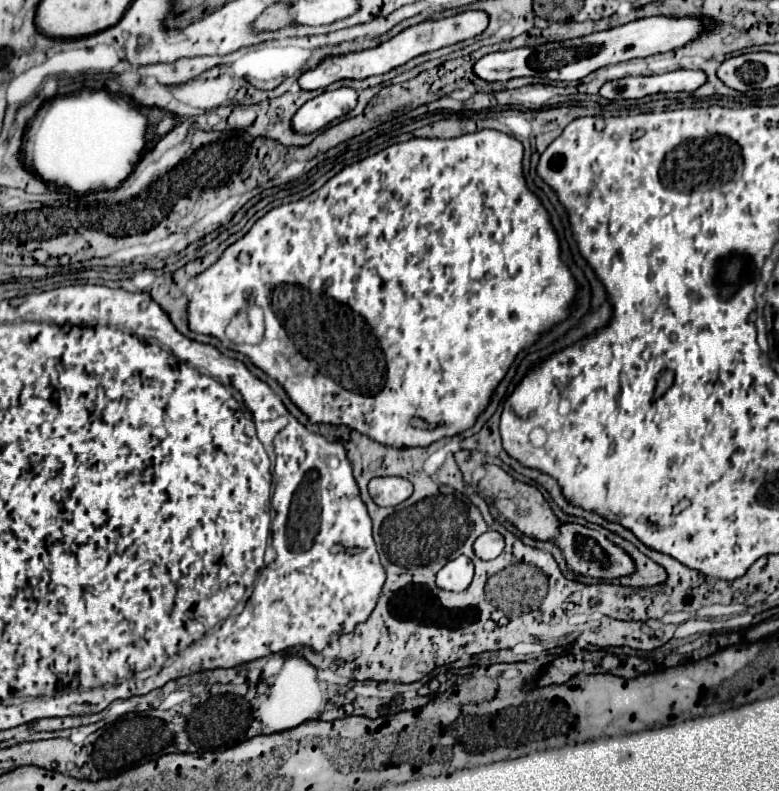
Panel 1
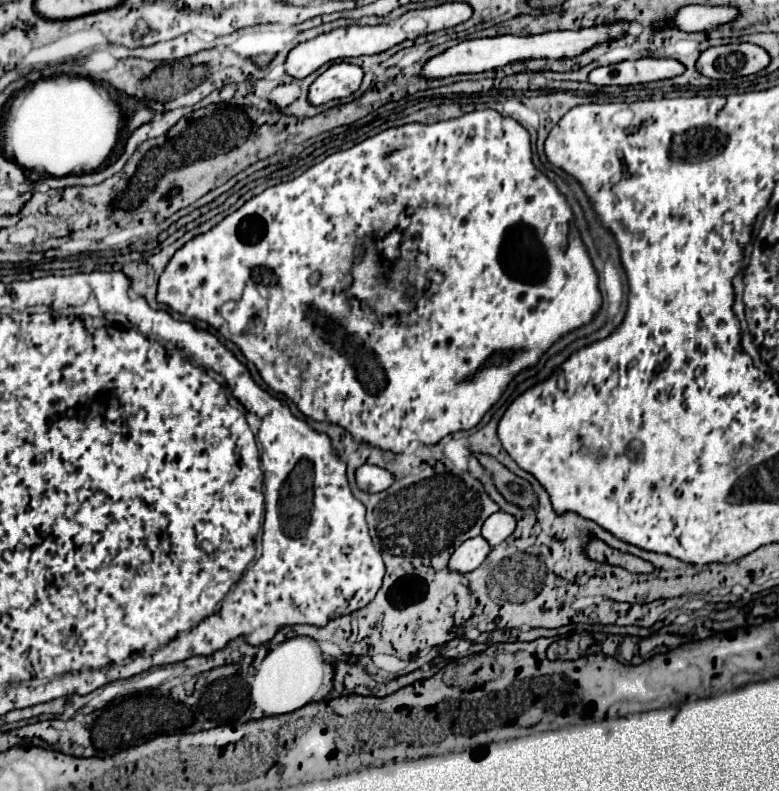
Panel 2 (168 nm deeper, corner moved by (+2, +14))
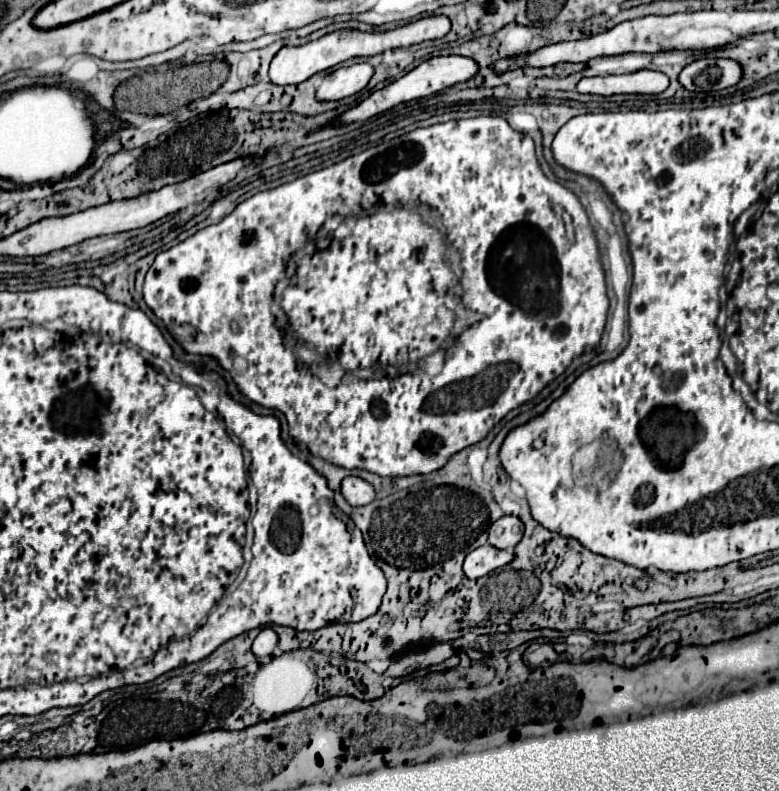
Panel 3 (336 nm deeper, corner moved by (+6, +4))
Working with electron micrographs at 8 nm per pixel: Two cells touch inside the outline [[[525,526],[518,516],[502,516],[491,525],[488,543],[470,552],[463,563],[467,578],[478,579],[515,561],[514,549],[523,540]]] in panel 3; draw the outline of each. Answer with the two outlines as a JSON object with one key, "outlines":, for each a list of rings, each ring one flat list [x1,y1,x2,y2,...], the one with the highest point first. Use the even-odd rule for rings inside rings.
{"outlines":[[[502,516,491,525,488,543,499,550,514,550,523,540,525,526,518,516]],[[486,543,480,548,470,552,463,563,464,574,467,578,478,579,487,576,487,574,496,574,496,570,511,564,515,561,514,550,499,550,490,543]]]}

